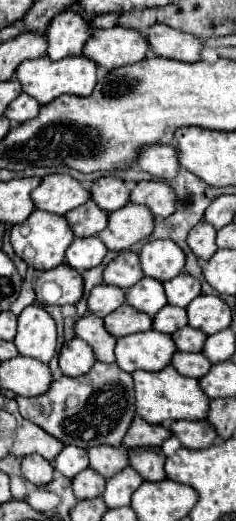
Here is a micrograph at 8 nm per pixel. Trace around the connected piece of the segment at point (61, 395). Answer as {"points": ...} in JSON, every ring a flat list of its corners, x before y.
{"points":[[96,362,90,372,80,378,62,376,60,380,54,380,46,396,16,396,16,402,26,420,32,420,62,444,74,444,78,448,92,448,98,444,120,446,136,416,132,374,118,368,118,364,104,362]]}

